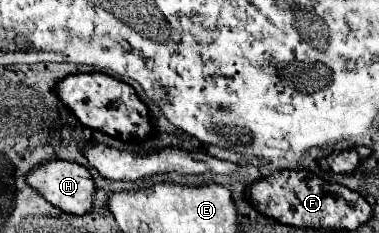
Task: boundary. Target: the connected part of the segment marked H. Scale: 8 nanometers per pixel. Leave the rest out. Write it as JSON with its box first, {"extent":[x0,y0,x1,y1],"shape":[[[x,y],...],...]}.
{"extent":[27,160,95,216],"shape":[[[55,160],[55,162],[47,162],[39,168],[35,168],[29,176],[27,182],[45,198],[49,200],[53,206],[57,206],[59,210],[67,212],[67,214],[75,214],[75,216],[83,216],[87,214],[87,210],[91,210],[91,202],[95,196],[95,182],[91,172],[75,162],[67,162],[67,160]]]}

